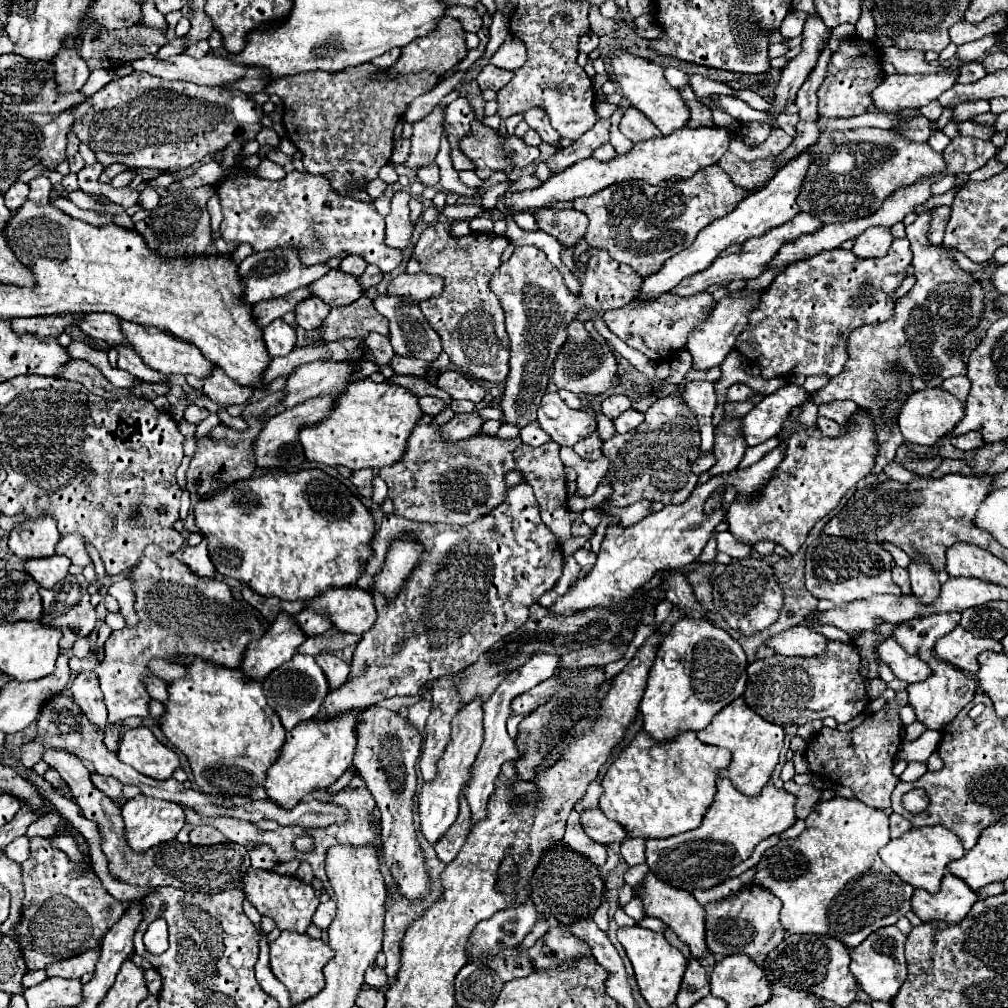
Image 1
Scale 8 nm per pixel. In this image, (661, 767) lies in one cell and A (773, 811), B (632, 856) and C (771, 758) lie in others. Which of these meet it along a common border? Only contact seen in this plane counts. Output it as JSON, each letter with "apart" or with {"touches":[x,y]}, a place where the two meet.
{"A":{"touches":[694,828]},"B":{"touches":[638,837]},"C":{"touches":[718,747]}}

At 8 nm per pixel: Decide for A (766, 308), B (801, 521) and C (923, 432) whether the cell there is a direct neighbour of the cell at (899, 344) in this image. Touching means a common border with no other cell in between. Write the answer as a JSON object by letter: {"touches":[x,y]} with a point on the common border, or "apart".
{"A":{"touches":[857,328]},"B":{"touches":[874,420]},"C":{"touches":[926,388]}}

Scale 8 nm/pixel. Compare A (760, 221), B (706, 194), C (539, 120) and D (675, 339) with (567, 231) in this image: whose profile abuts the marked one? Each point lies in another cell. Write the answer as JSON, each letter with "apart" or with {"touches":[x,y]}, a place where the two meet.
{"A":"apart","B":{"touches":[586,217]},"C":"apart","D":"apart"}

